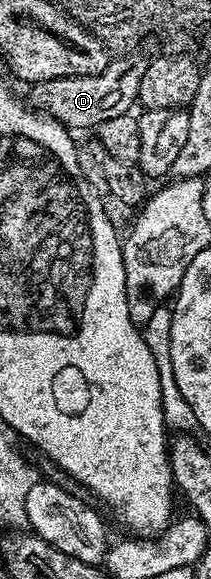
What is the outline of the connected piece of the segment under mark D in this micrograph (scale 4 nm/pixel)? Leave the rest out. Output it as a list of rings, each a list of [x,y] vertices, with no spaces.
[[[138,52],[111,57],[108,68],[104,68],[104,72],[99,74],[77,74],[67,78],[35,82],[29,87],[29,105],[41,113],[49,114],[71,132],[93,131],[104,120],[112,120],[112,116],[129,114],[138,102],[140,80],[144,77],[147,63],[145,57],[141,58],[134,53]]]

